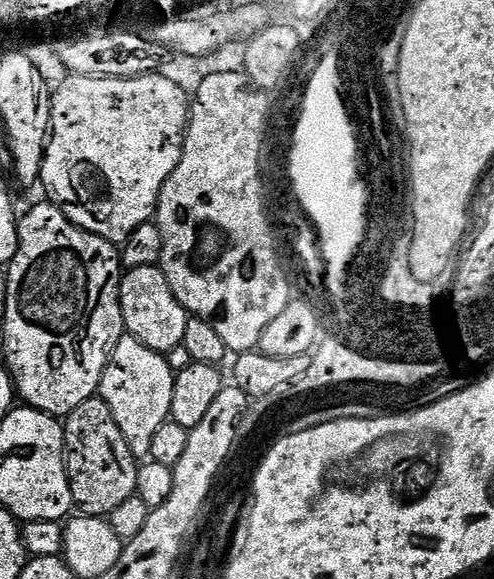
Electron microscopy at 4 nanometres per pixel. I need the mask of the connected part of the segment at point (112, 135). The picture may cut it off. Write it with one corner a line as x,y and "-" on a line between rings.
150,73
135,75
131,78
103,78
93,75
72,74
59,88
54,88
51,97
51,134
47,141
47,150
43,153
43,168
39,174
41,187
47,190
46,198
54,203
77,225
82,231
93,233
102,239
108,239
110,243
121,245
137,229
137,225
145,225
152,222
155,217
155,209
159,206
159,194
169,181
173,169
177,169
177,161
181,161
183,152
183,138
187,132
189,118
189,95
182,91
173,80
162,73

